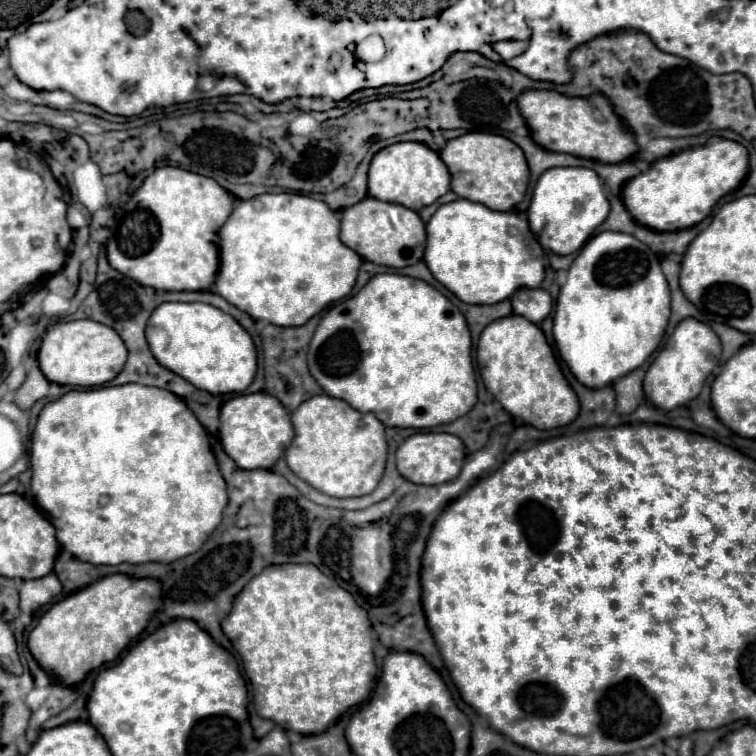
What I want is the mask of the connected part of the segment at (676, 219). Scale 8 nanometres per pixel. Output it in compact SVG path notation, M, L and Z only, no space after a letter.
M719 136L709 138L703 146L693 146L661 158L647 172L631 178L623 188L623 202L631 216L653 230L683 230L705 220L717 200L733 192L749 172L749 152L735 140Z

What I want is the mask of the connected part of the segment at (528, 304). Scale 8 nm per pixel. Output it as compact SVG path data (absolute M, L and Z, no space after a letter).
M521 288L511 296L513 314L519 314L535 324L539 324L553 308L553 300L543 288Z

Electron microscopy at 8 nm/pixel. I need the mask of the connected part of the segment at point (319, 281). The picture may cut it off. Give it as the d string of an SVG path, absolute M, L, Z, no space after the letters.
M261 194L249 200L237 200L233 214L219 230L221 268L215 292L227 302L247 312L255 320L267 320L275 326L301 326L319 314L331 302L345 298L357 278L363 258L339 240L339 216L325 202L301 194Z

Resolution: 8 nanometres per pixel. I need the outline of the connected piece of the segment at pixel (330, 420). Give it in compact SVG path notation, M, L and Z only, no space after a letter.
M327 394L305 400L293 414L295 438L285 450L287 466L315 490L335 498L371 494L385 470L387 440L385 426L375 414L363 414L345 400Z

